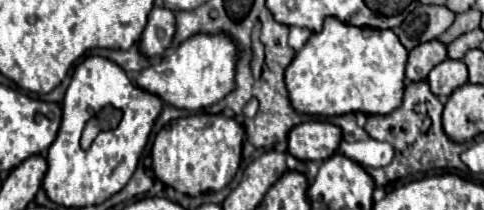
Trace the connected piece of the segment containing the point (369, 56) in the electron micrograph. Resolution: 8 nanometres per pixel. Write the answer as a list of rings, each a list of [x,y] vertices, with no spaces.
[[[329,16],[323,24],[323,30],[311,34],[311,38],[305,42],[305,46],[295,54],[293,62],[287,66],[285,84],[293,108],[301,114],[311,114],[311,116],[339,116],[349,112],[389,114],[403,100],[405,64],[407,64],[407,50],[403,48],[403,44],[399,44],[399,38],[395,36],[393,30],[349,26]]]

